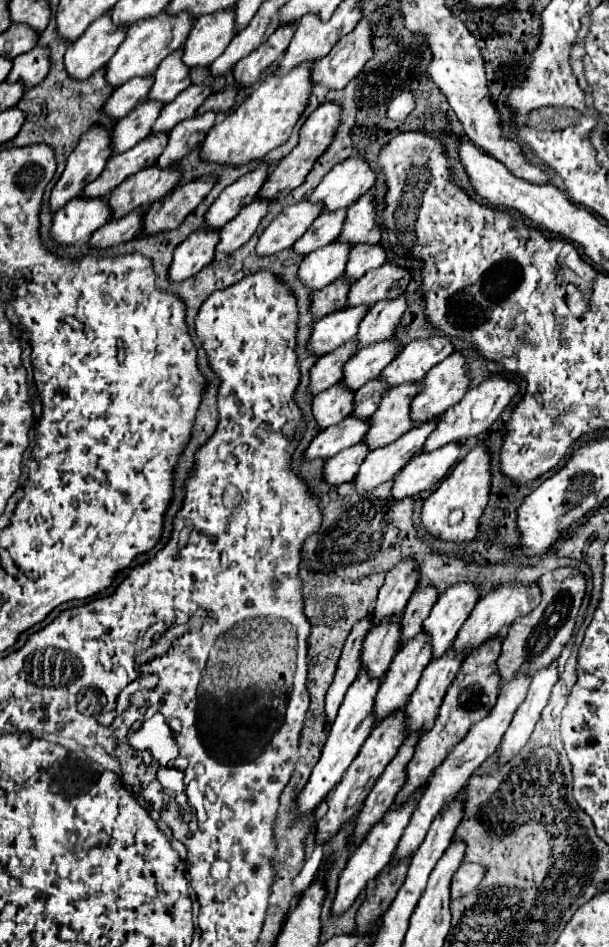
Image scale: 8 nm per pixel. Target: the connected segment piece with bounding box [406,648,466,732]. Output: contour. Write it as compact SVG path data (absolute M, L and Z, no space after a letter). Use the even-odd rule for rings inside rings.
M448 648L444 656L432 660L426 670L422 672L422 678L412 692L406 712L408 712L408 732L422 730L428 732L432 726L432 720L438 716L438 708L442 704L442 698L456 678L456 672L466 656Z

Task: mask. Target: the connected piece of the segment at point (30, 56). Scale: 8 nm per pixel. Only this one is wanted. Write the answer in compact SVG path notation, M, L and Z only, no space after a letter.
M34 46L30 52L16 56L8 80L10 82L24 80L26 88L34 88L36 84L40 84L46 78L48 70L50 70L50 56L48 54L50 54L48 48Z

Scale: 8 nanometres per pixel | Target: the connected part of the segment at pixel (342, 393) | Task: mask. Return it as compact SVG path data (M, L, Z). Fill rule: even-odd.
M342 382L316 394L312 402L312 412L320 428L328 428L344 420L344 416L350 416L352 410L354 410L354 390L350 390Z

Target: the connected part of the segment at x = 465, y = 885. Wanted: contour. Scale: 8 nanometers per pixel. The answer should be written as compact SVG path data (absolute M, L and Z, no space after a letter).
M462 864L456 870L456 874L452 876L450 900L456 900L456 898L472 892L476 888L476 884L480 884L482 878L484 878L484 868L480 868L480 864Z

